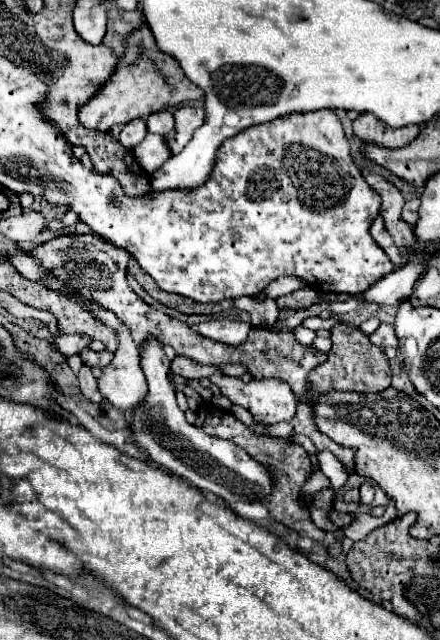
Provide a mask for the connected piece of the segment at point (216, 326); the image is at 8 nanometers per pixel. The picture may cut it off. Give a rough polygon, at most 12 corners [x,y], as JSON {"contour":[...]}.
{"contour":[[211,319],[197,331],[225,345],[247,339],[251,323]]}

